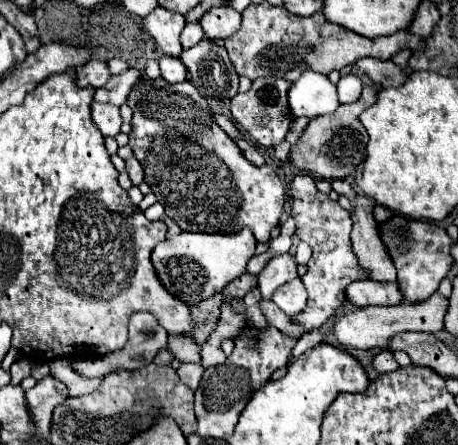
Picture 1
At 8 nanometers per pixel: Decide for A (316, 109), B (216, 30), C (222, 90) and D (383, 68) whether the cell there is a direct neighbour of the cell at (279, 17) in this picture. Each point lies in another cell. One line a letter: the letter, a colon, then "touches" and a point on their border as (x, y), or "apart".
A: touches (310, 70)
B: touches (238, 29)
C: touches (231, 62)
D: touches (374, 58)

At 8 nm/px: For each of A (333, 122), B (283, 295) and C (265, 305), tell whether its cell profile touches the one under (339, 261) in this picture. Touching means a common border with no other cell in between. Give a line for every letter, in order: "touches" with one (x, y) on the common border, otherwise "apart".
A: touches (309, 173)
B: touches (306, 299)
C: touches (296, 323)

